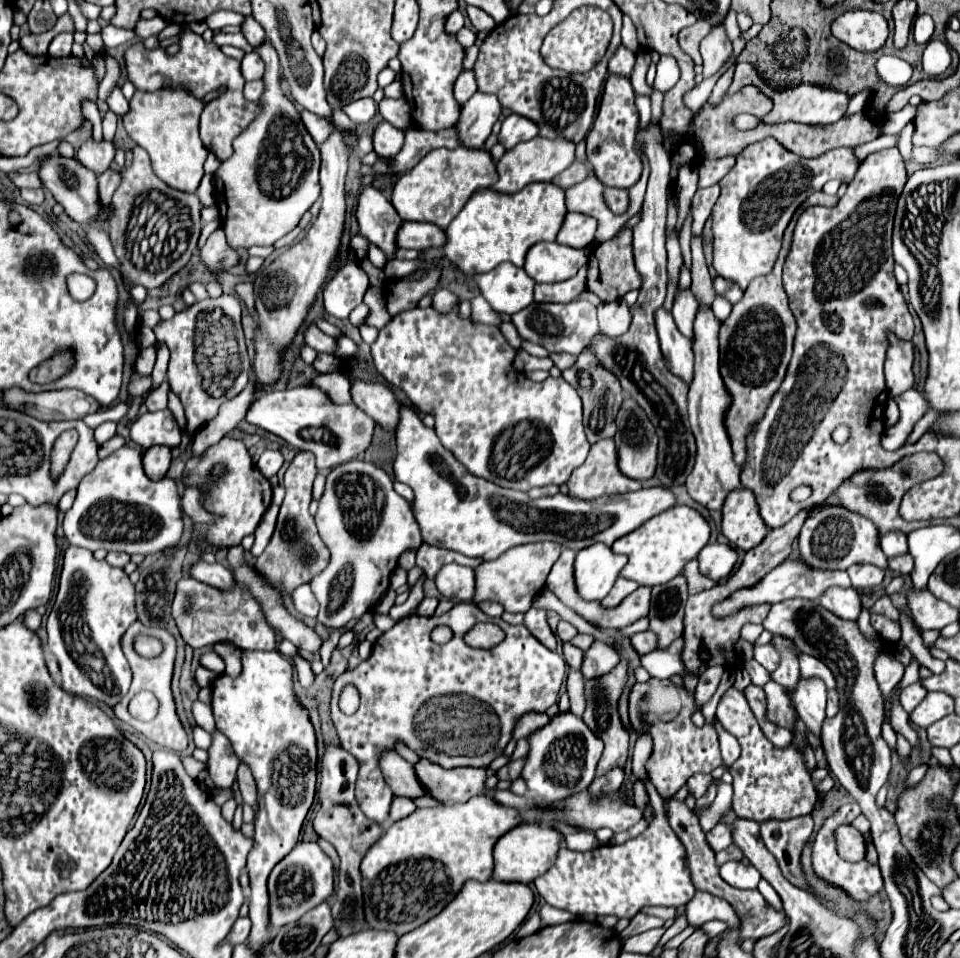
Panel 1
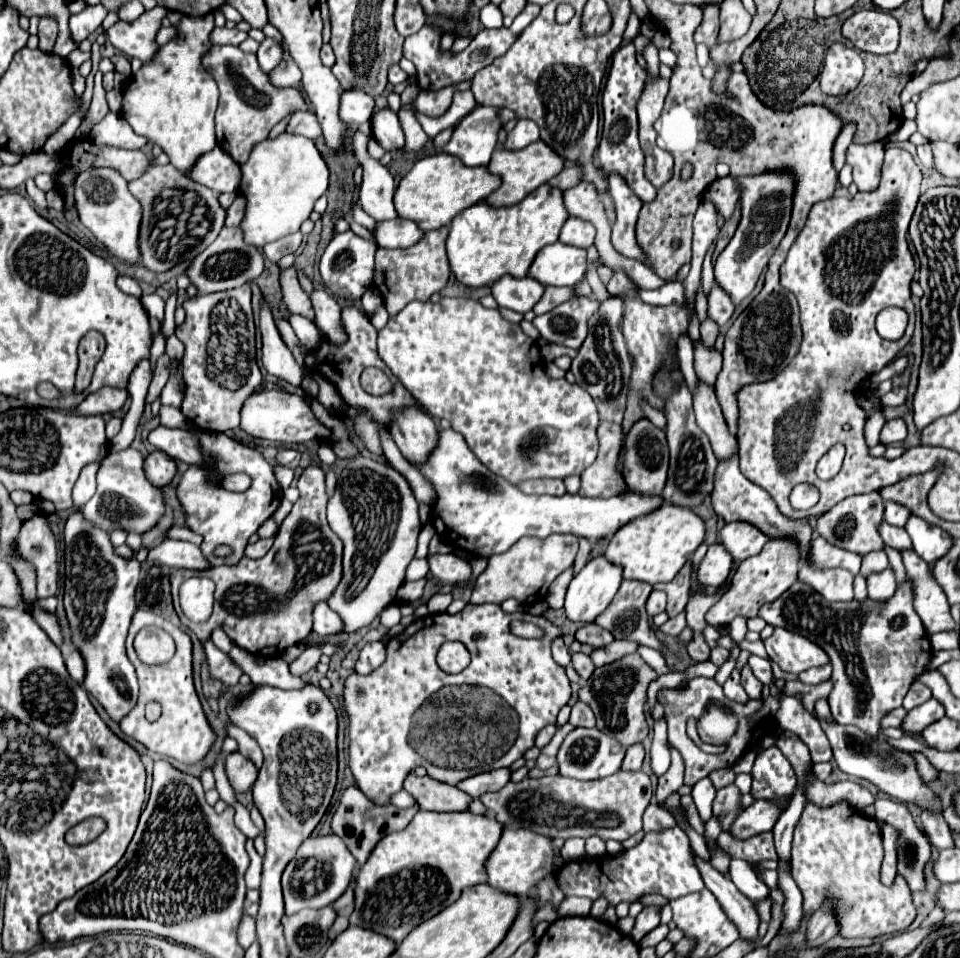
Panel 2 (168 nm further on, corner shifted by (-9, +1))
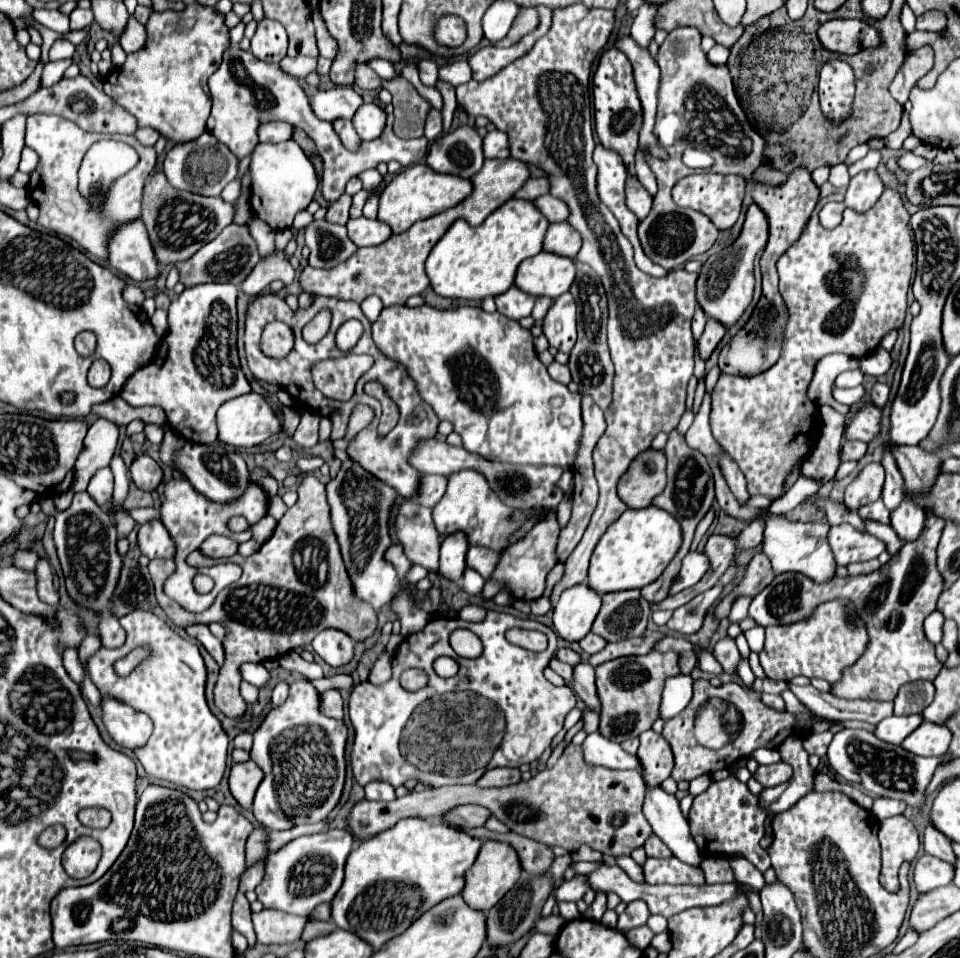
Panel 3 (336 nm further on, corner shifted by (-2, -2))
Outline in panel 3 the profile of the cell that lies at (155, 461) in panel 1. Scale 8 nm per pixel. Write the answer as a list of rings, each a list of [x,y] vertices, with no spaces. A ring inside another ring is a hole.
[[[149,455],[135,457],[135,461],[129,467],[129,473],[131,473],[133,483],[143,491],[155,491],[163,479],[159,463],[153,461]]]

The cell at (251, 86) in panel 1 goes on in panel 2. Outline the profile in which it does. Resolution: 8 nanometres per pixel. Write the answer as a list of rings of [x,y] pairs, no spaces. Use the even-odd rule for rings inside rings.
[[[286,58],[282,60],[272,72],[268,72],[268,78],[270,78],[270,84],[272,86],[278,86],[278,88],[288,88],[288,86],[296,86],[302,78],[298,66],[294,64],[292,58]]]

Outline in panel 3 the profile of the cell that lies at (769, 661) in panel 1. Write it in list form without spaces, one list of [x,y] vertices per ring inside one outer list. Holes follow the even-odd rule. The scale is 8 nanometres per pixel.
[[[831,599],[813,609],[807,619],[801,619],[791,625],[767,627],[765,647],[759,653],[761,667],[769,679],[791,681],[797,675],[819,677],[831,685],[841,681],[843,671],[865,653],[867,649],[867,627],[859,619],[855,603],[849,599]]]

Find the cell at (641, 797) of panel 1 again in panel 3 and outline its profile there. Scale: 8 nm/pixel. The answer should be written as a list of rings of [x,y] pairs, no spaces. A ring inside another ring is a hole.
[[[651,835],[647,839],[647,845],[645,845],[645,851],[647,851],[647,857],[673,857],[673,853],[667,849],[667,845],[663,845],[663,841],[659,841],[659,837]]]

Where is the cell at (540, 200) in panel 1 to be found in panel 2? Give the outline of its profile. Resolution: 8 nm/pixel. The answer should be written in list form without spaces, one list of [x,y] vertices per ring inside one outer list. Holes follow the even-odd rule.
[[[542,184],[514,206],[494,208],[486,202],[478,202],[458,214],[458,218],[450,224],[450,234],[446,240],[450,268],[462,284],[472,288],[490,286],[502,274],[524,278],[534,262],[534,256],[546,244],[558,242],[560,230],[568,216],[562,190],[548,184]]]

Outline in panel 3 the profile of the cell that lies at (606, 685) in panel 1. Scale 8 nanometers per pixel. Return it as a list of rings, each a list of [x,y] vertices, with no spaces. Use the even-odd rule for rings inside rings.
[[[651,651],[643,657],[619,657],[595,667],[597,689],[603,701],[603,713],[599,723],[599,733],[615,743],[625,741],[627,737],[637,737],[659,719],[661,691],[667,677],[679,675],[679,653],[675,651]]]

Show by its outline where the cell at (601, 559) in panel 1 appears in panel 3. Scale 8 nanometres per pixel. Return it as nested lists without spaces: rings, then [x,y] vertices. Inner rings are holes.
[[[575,585],[563,591],[559,605],[553,609],[555,633],[569,641],[581,641],[589,631],[599,613],[601,595],[595,593],[589,585]]]

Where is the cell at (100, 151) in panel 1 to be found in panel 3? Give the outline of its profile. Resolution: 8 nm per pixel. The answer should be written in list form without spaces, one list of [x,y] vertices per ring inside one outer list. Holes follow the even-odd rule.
[[[143,127],[143,129],[137,129],[135,137],[137,137],[139,141],[143,141],[143,145],[155,145],[161,135],[159,135],[155,129],[151,129],[151,127]]]

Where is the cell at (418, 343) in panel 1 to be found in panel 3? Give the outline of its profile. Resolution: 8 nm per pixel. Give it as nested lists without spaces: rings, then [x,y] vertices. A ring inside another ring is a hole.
[[[367,297],[361,303],[365,317],[373,323],[373,341],[381,353],[403,363],[419,385],[421,397],[435,409],[441,419],[453,423],[455,433],[461,435],[463,447],[475,451],[489,461],[511,461],[519,465],[561,465],[571,469],[581,421],[581,395],[571,393],[567,385],[553,381],[547,367],[539,361],[533,335],[517,321],[501,313],[485,313],[481,307],[459,307],[439,311],[429,305],[421,307],[385,307],[379,297]]]

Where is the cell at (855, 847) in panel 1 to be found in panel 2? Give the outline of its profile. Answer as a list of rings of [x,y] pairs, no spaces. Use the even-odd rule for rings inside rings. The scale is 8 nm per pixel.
[[[808,802],[794,830],[792,878],[804,896],[804,912],[810,916],[826,896],[834,896],[844,936],[888,936],[902,932],[916,917],[912,894],[902,876],[892,886],[880,882],[882,836],[874,820],[862,818],[852,806],[838,804],[818,808]]]

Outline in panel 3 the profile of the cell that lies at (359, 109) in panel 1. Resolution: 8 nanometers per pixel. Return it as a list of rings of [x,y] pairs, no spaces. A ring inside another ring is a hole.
[[[333,87],[327,91],[319,89],[311,93],[311,111],[325,121],[335,121],[335,117],[353,119],[361,103],[363,99],[353,87]]]

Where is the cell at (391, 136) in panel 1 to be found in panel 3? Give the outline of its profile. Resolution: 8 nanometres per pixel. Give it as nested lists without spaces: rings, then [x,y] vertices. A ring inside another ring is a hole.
[[[363,103],[353,117],[353,127],[363,141],[379,137],[385,125],[385,111],[375,103]]]

